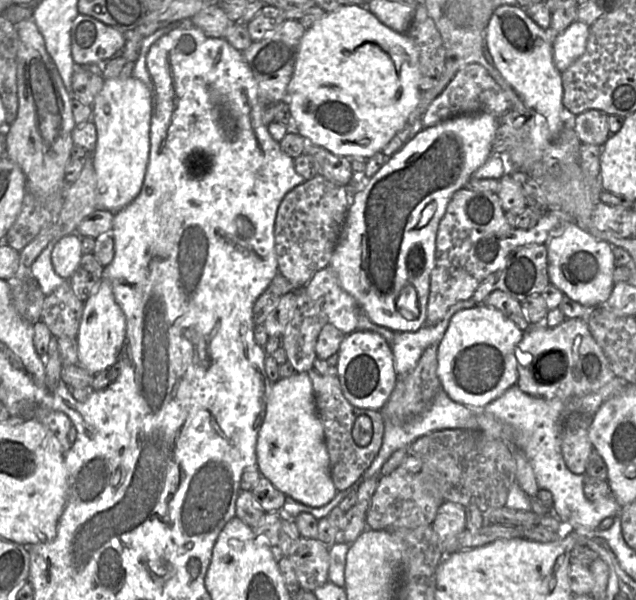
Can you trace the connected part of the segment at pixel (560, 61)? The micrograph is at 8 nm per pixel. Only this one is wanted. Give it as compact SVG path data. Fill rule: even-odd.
M575 20L563 32L553 37L553 63L561 73L586 50L590 26Z

